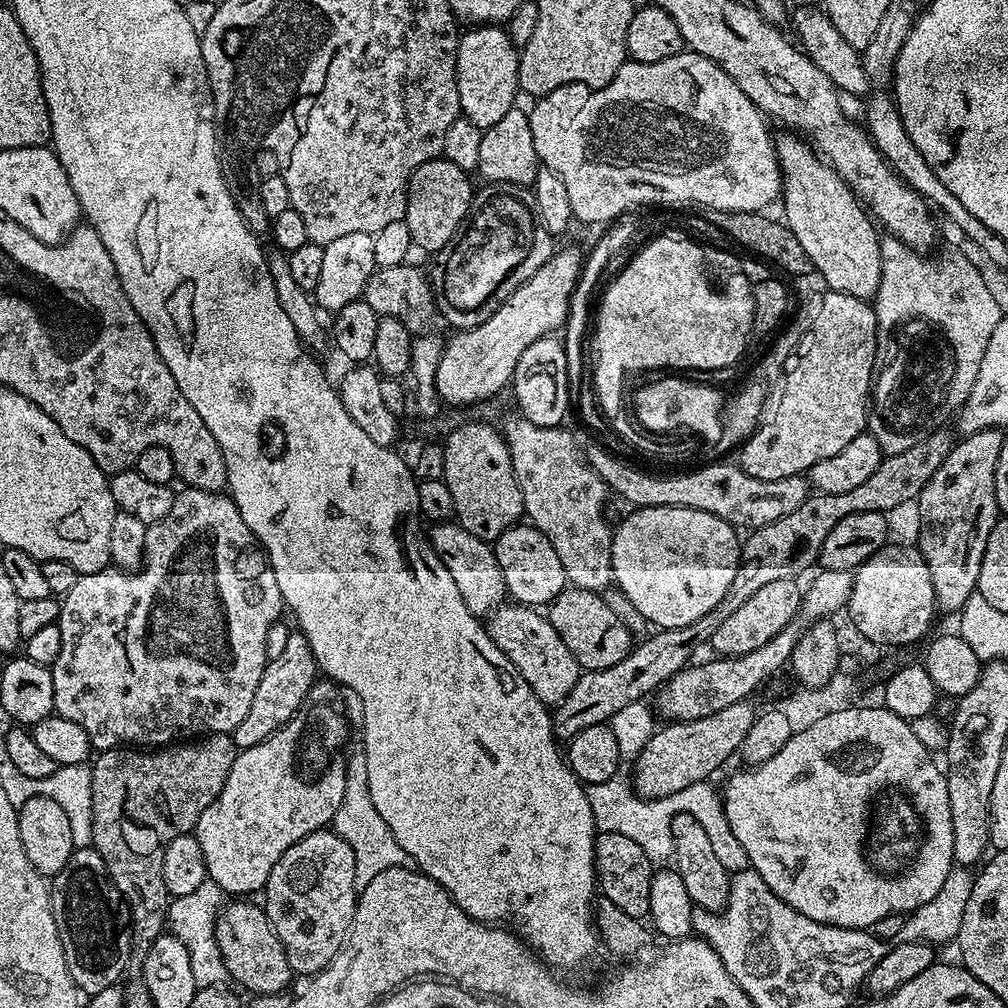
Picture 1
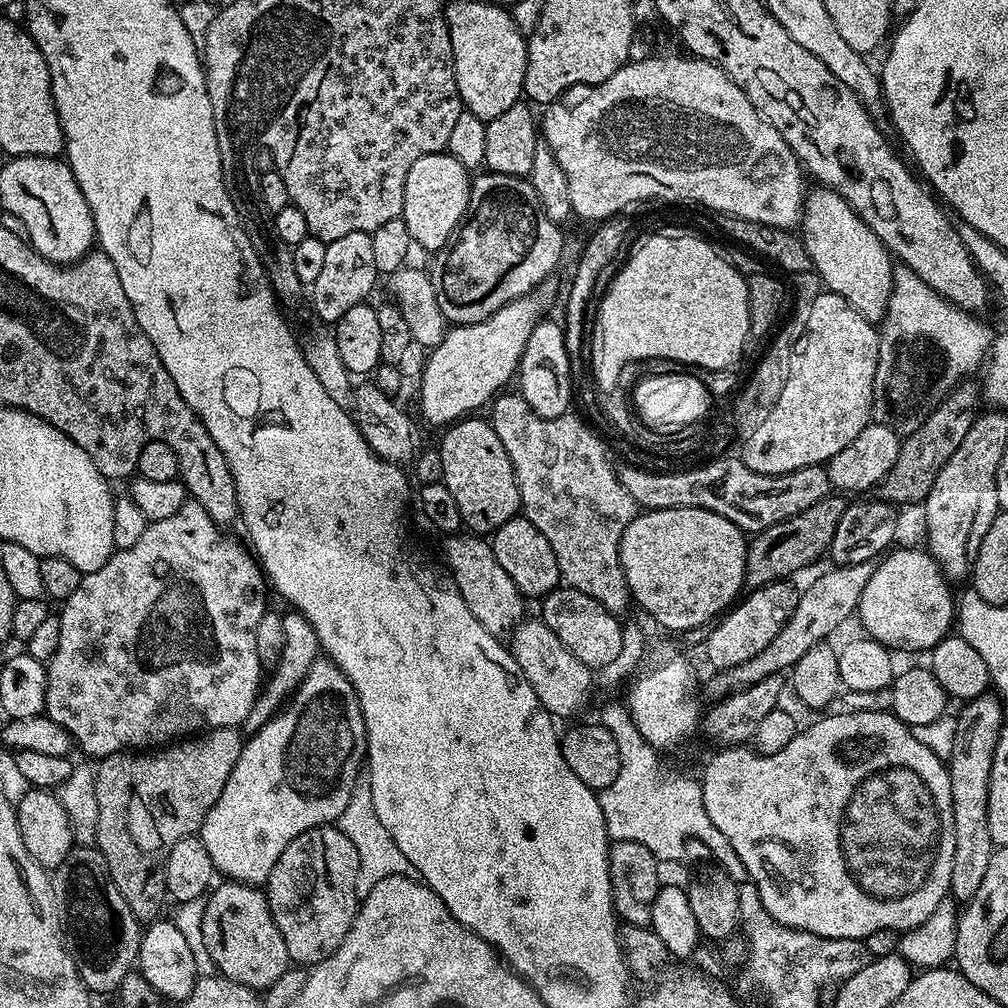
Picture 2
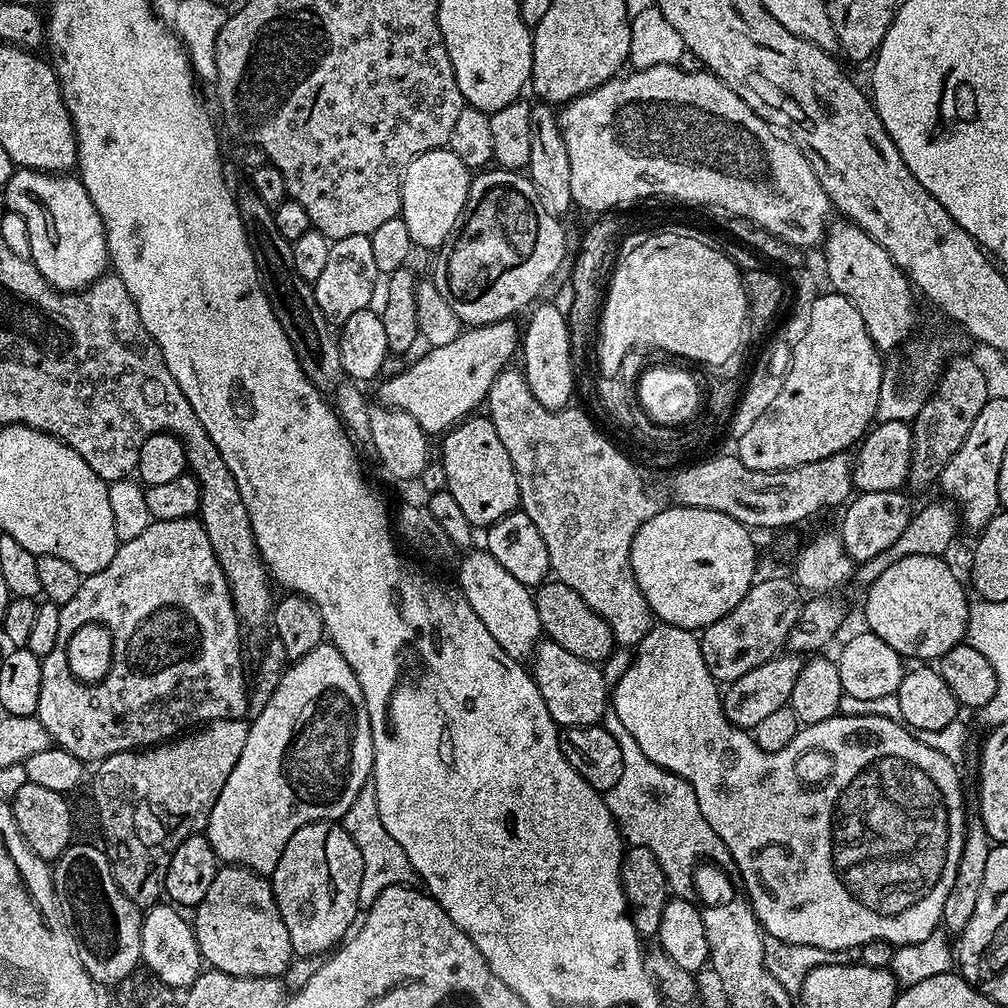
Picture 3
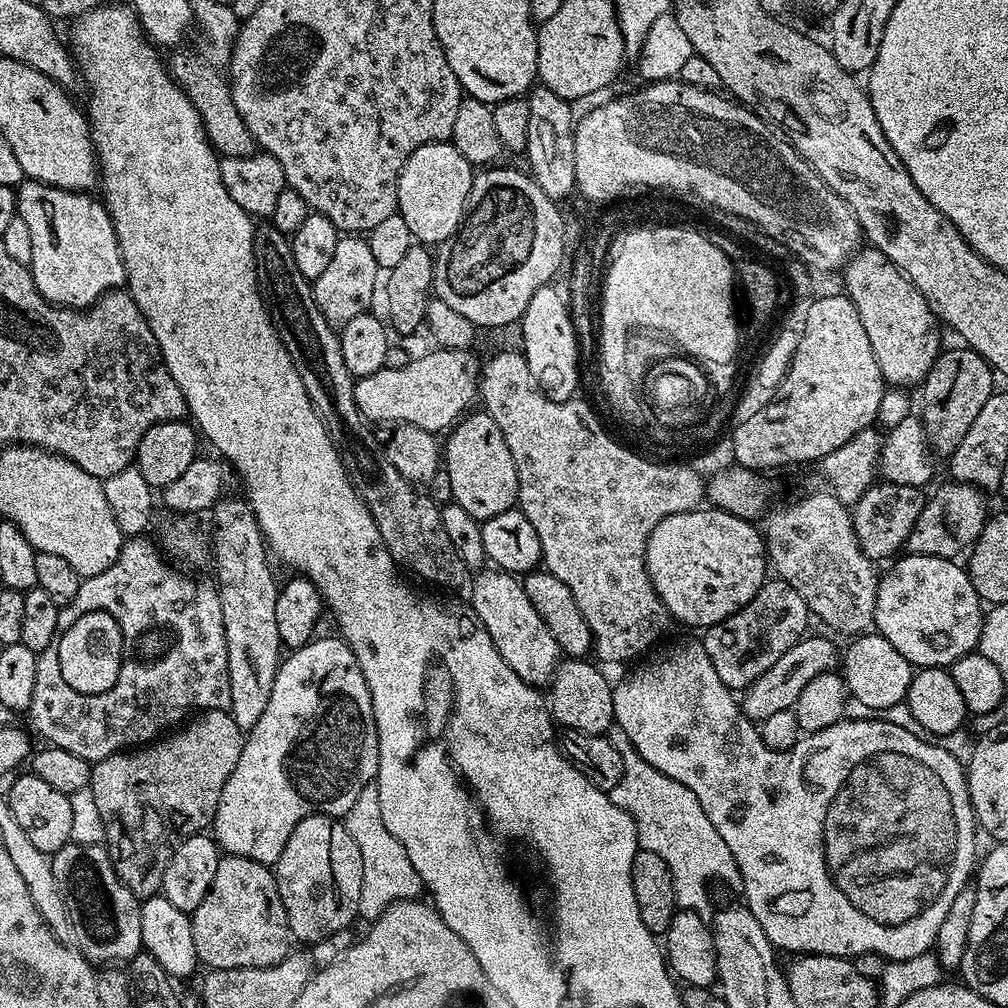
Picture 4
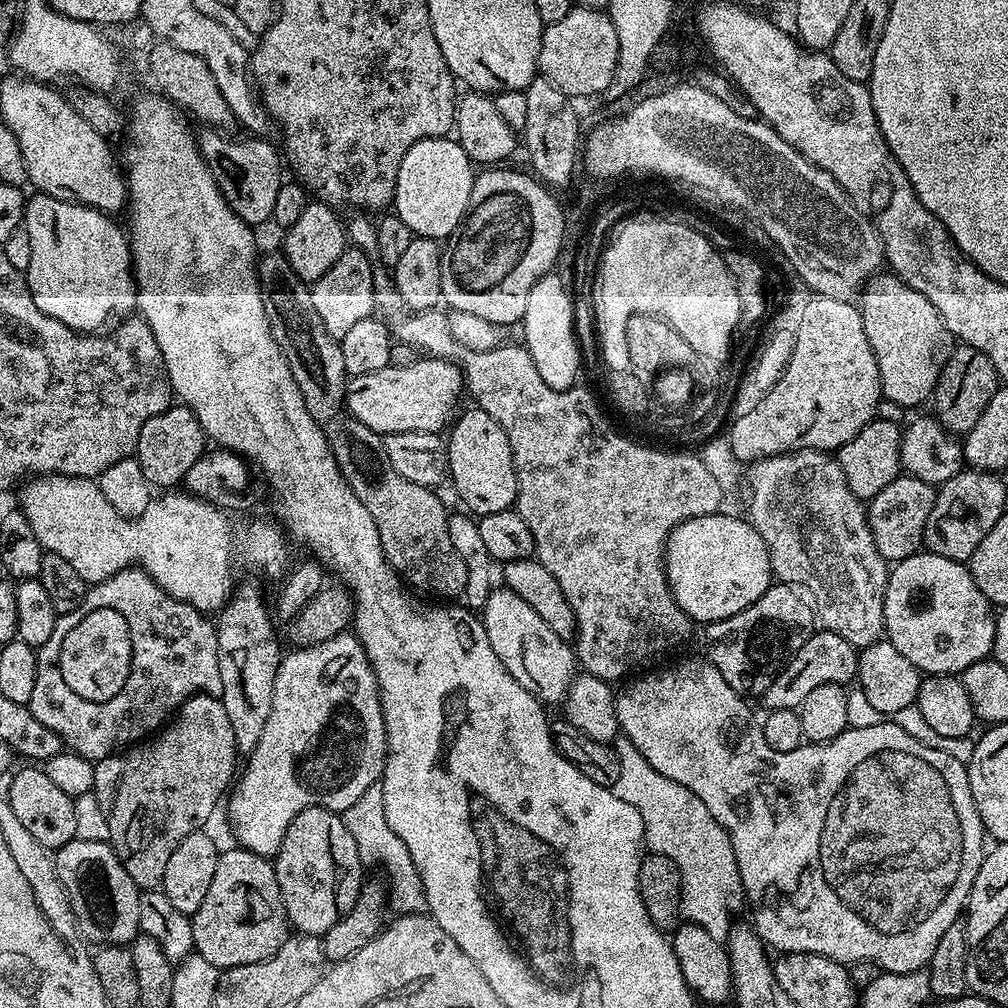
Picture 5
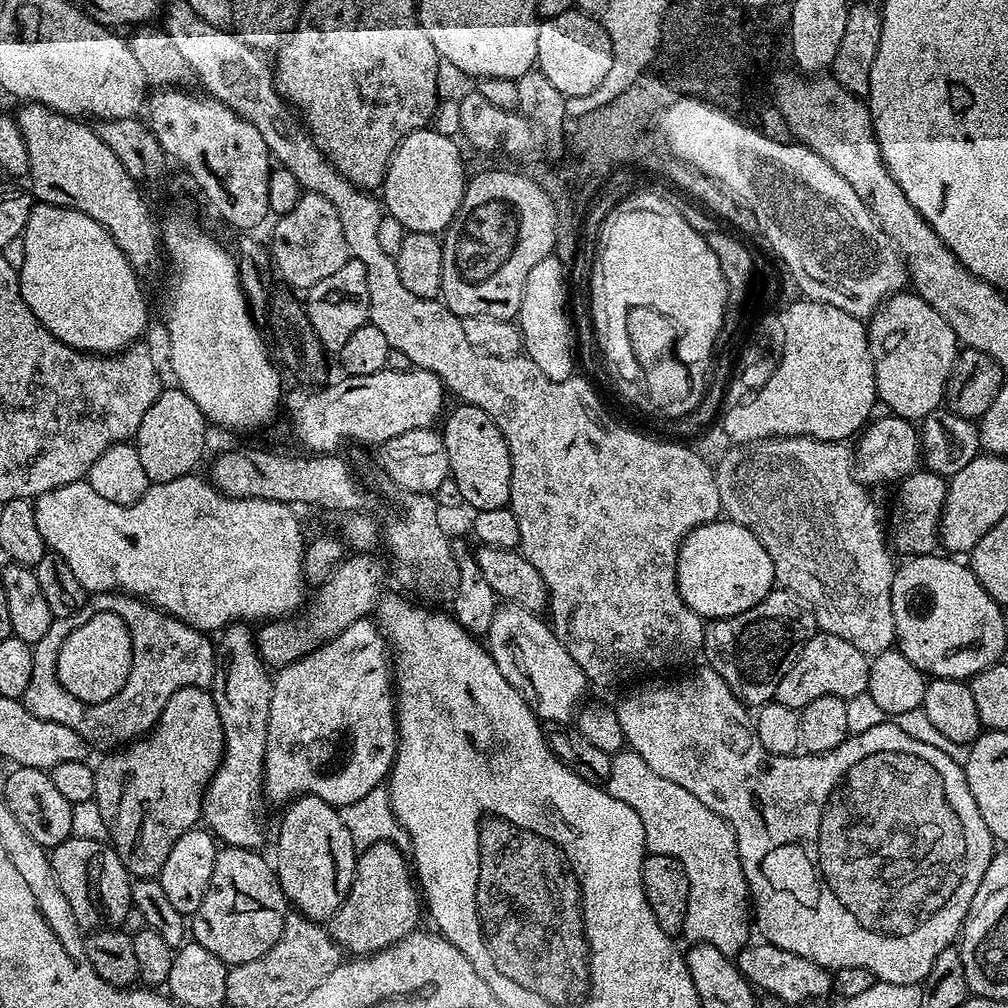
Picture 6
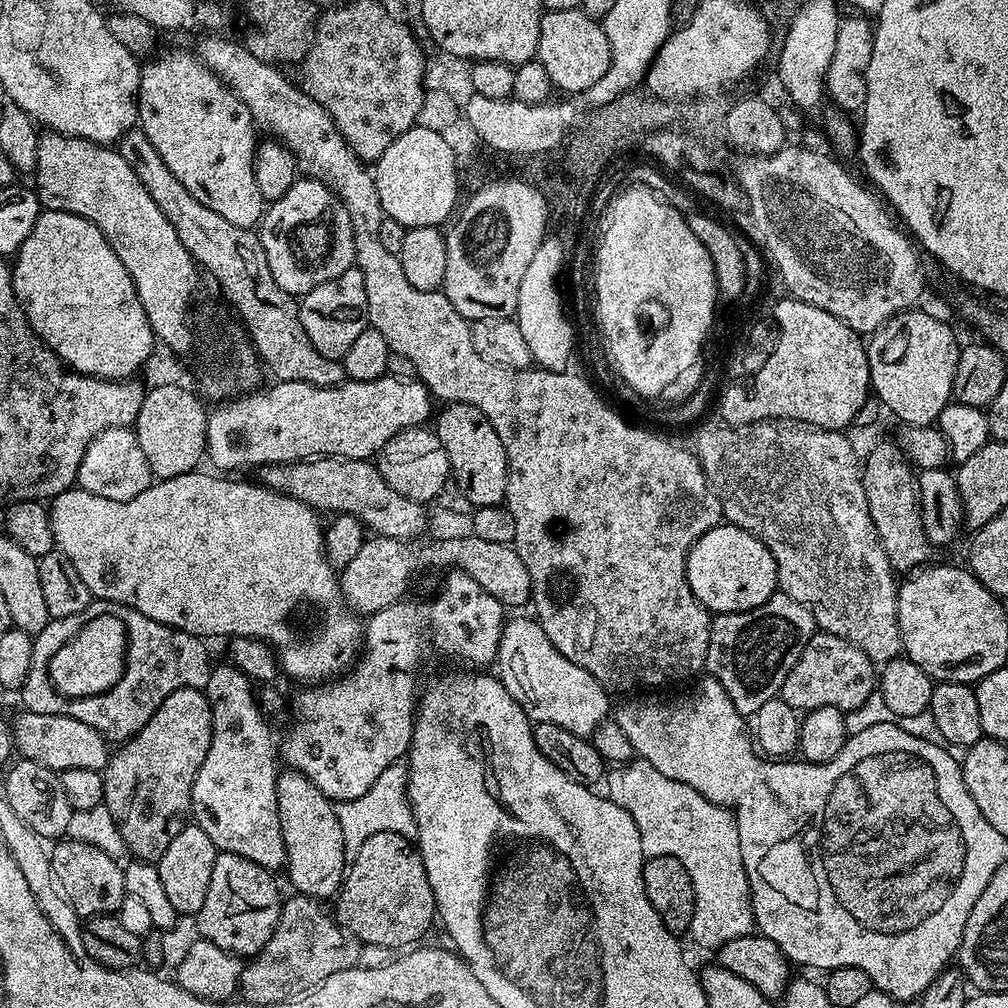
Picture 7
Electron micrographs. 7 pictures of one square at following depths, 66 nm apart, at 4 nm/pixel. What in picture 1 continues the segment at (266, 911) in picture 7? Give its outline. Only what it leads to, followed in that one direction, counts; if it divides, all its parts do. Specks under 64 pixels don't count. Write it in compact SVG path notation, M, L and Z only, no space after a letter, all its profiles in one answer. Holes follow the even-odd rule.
M244 898L237 899L236 904L225 903L215 917L216 947L219 959L224 959L224 968L248 991L248 994L265 996L275 992L283 992L294 979L290 962L286 958L286 950L272 929L263 907L259 903L247 904Z

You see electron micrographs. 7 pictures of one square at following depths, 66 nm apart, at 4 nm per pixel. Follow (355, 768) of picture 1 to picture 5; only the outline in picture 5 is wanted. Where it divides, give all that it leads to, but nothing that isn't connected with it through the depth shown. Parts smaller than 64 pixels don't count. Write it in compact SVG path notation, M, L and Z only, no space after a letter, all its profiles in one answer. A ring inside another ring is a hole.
M377 782L342 813L342 819L346 830L350 830L350 838L354 838L354 846L358 846L358 858L361 865L381 864L388 875L387 887L390 889L390 904L400 914L420 914L428 907L426 894L422 886L422 878L410 858L410 850L406 850L406 842L390 830L390 822L386 822L386 810L382 802L382 786Z

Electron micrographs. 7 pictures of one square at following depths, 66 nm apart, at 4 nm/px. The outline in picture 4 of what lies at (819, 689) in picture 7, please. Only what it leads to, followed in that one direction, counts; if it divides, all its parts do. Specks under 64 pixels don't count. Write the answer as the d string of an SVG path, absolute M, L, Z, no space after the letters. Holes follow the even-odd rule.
M805 635L803 640L790 646L766 674L759 676L750 687L743 689L742 699L740 700L740 709L752 719L752 721L762 721L771 718L772 715L778 714L778 710L787 708L795 709L798 702L798 694L806 690L806 685L823 672L833 671L838 664L838 650L824 636Z

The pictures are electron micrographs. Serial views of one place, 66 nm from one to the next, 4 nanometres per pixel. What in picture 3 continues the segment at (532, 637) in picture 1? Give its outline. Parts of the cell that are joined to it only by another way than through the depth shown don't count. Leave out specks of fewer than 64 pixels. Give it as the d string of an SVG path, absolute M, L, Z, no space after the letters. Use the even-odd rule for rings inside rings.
M544 638L536 645L530 664L532 679L550 710L550 718L554 718L558 726L581 728L584 724L600 724L603 721L604 713L610 708L610 687L601 669L599 663L578 658L578 654L562 650L562 646L553 640Z

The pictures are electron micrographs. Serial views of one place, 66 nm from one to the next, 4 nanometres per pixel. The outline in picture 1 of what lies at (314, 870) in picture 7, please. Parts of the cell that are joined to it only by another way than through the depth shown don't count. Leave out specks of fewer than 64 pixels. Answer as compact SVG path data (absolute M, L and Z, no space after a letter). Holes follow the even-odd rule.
M321 830L294 842L294 846L290 846L290 850L286 850L282 858L274 862L274 870L270 870L270 878L262 889L262 907L286 950L286 958L293 973L300 975L301 972L304 978L311 978L323 968L327 968L340 952L344 937L352 928L356 909L358 889L354 882L355 861L350 842L346 842L337 832Z

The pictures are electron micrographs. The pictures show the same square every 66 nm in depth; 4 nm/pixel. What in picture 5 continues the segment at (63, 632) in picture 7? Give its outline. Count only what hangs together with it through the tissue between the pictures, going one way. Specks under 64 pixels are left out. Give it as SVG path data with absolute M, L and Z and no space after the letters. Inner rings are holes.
M139 566L123 568L118 574L91 585L78 610L70 610L70 614L57 616L49 640L42 642L42 646L36 649L36 665L38 671L34 677L34 690L30 693L28 703L30 714L34 714L34 718L38 718L42 726L46 726L46 730L54 730L54 734L58 734L71 751L93 762L151 737L190 697L197 696L199 692L207 696L219 696L222 690L222 674L218 674L218 638L215 623L194 606L166 594L164 589ZM103 607L118 610L118 613L126 618L132 643L132 661L129 677L118 694L109 701L86 701L78 694L74 694L63 681L59 670L59 650L66 639L66 634L82 621L85 613L101 610Z

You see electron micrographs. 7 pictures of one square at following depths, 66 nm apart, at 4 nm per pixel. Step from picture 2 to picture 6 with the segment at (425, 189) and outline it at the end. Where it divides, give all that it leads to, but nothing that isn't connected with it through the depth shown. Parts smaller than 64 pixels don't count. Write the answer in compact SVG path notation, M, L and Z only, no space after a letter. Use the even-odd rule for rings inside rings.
M435 127L419 128L396 147L388 173L382 185L382 204L387 215L398 218L408 232L430 232L440 234L452 223L464 197L466 179L463 172L465 157L460 156L460 148L444 132L435 132Z

